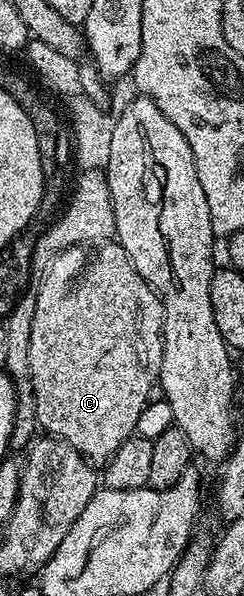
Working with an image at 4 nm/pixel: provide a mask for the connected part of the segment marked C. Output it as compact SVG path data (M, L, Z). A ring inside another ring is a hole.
M107 240L95 250L98 251L87 266L87 251L73 246L57 254L41 271L30 337L30 392L34 395L36 420L49 437L76 448L91 464L105 464L116 448L135 433L137 420L151 401L149 392L159 385L162 300L136 272L128 252L118 241Z

